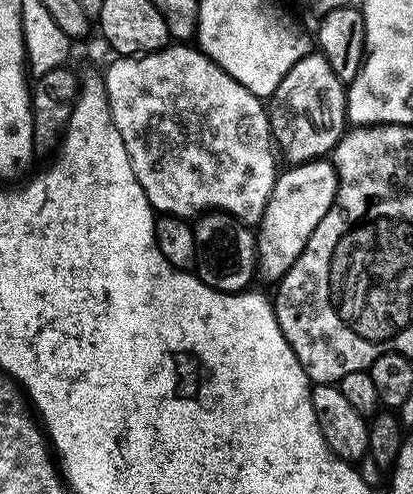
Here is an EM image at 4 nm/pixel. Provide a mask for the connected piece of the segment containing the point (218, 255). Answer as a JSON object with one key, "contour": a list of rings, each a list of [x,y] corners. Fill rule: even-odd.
{"contour":[[[206,212],[198,218],[194,235],[200,249],[197,262],[199,278],[219,292],[246,290],[256,274],[256,236],[240,220],[225,212]]]}

